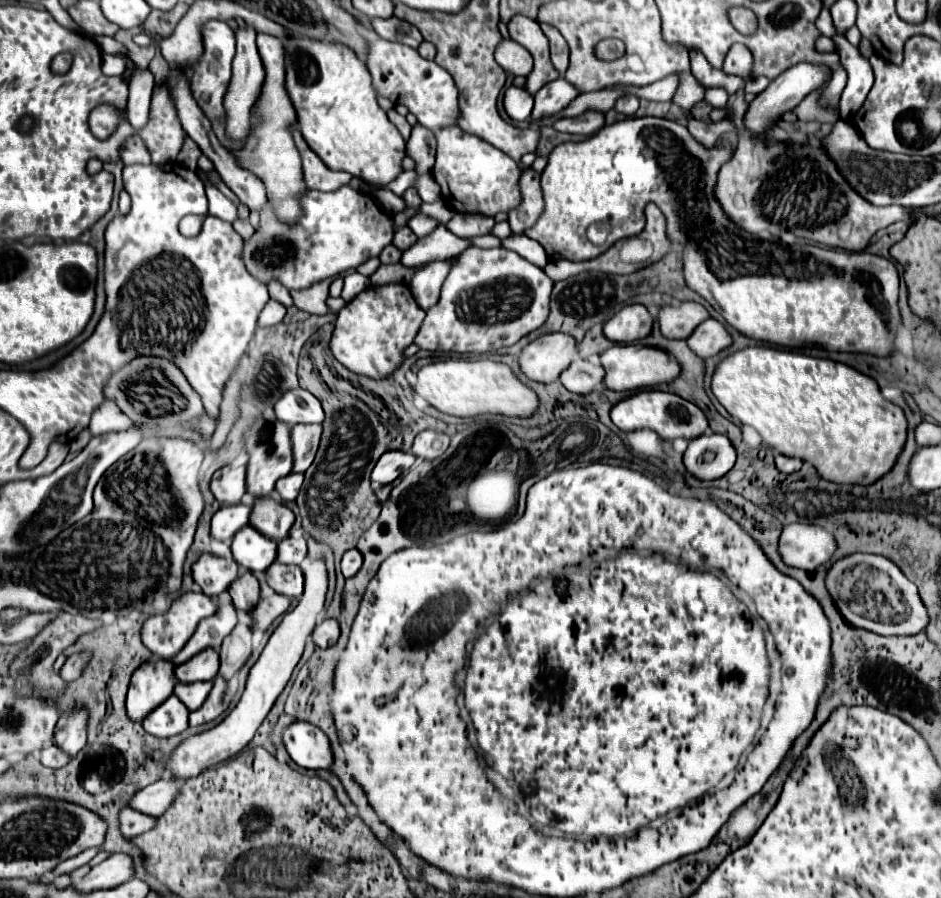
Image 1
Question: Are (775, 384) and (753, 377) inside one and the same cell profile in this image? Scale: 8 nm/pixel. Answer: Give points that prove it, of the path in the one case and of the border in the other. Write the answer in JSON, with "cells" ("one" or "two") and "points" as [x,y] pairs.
{"cells":"one","points":[[764,386]]}

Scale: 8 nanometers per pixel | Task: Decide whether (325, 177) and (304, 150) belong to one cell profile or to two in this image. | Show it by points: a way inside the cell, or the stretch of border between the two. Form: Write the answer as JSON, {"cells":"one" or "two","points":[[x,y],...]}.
{"cells":"one","points":[[314,163]]}

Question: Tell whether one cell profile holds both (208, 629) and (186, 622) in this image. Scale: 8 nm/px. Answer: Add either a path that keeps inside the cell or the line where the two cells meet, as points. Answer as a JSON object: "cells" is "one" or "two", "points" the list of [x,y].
{"cells":"two","points":[[171,661],[171,658],[176,656],[183,649],[183,646],[187,644],[191,636],[194,636],[199,622],[213,616],[217,612],[218,607]]}

